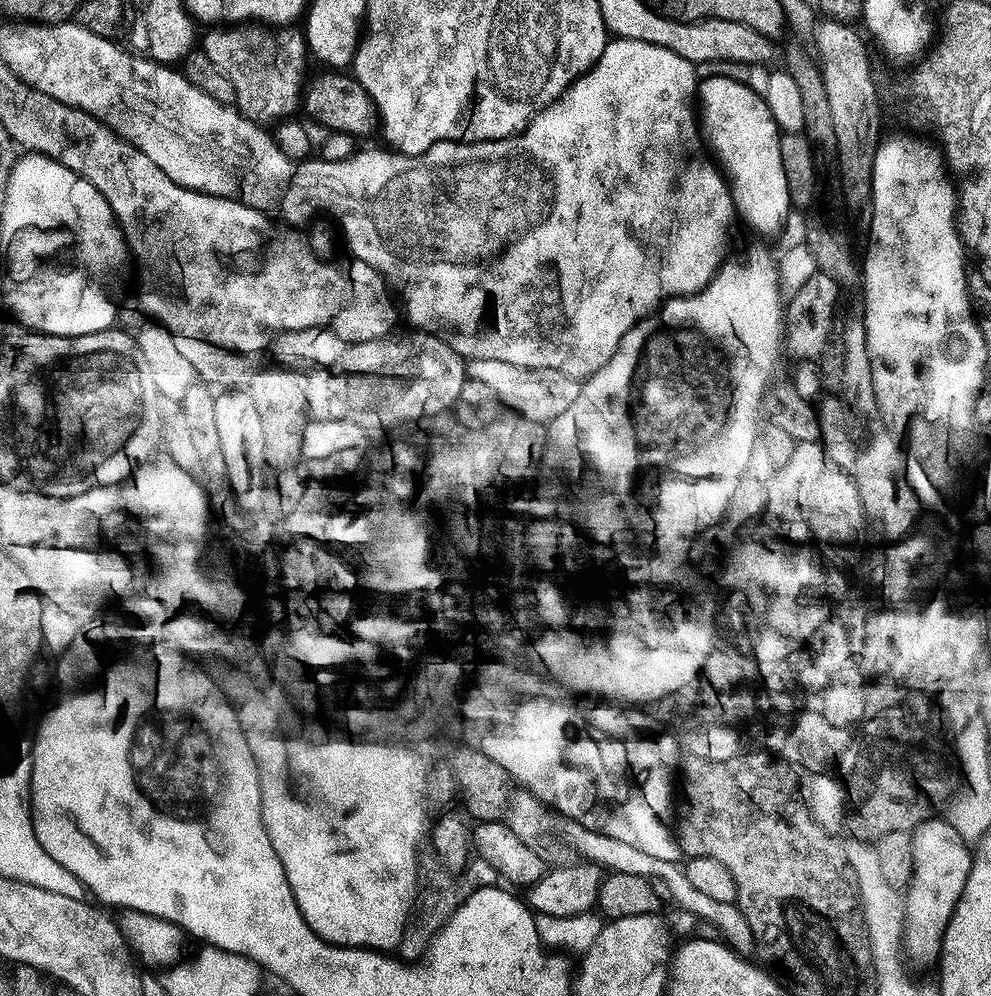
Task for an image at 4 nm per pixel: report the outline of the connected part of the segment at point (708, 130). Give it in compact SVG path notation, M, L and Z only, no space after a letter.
M710 74L705 80L703 77L698 84L698 127L711 155L719 161L726 173L739 219L744 219L760 236L778 235L793 205L788 193L786 171L782 168L782 151L779 149L782 133L763 95L734 78L717 74Z

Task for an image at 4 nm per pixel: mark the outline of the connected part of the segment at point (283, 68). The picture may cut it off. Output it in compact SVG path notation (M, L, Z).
M232 22L227 26L212 26L207 29L208 33L201 35L198 40L199 47L230 78L234 86L234 105L241 116L250 118L255 124L272 126L277 122L291 117L292 112L301 107L302 80L300 71L304 68L304 56L306 57L306 45L303 35L295 32L295 27L280 26L273 30L259 22Z

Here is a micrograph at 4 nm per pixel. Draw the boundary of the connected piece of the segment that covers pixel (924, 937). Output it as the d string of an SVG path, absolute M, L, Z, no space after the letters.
M933 818L912 832L912 877L902 896L904 906L904 954L913 964L928 968L940 959L940 943L958 898L970 874L973 853L947 819Z

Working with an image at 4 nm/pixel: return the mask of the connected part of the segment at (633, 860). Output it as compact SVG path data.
M568 820L563 825L563 829L568 843L572 845L573 853L579 857L585 858L593 864L599 864L601 869L607 870L609 873L617 872L618 874L662 878L666 882L667 889L670 890L671 903L677 904L682 911L697 916L697 921L708 924L717 933L720 931L724 935L721 936L723 943L727 944L737 956L748 958L756 952L752 931L740 908L730 902L717 902L715 898L709 898L706 894L700 893L690 882L690 878L686 878L683 867L679 863L653 858L652 855L644 853L643 850L638 850L638 846L630 846L630 842L622 842L622 838L610 838L598 830L582 826L577 820Z

